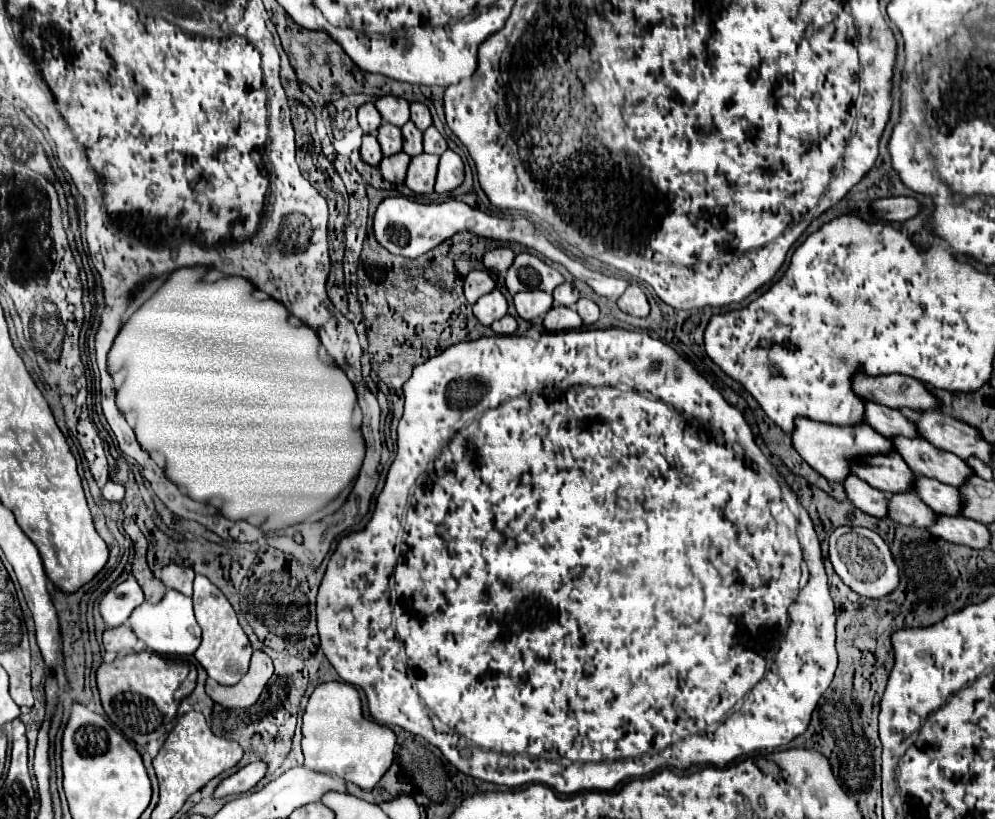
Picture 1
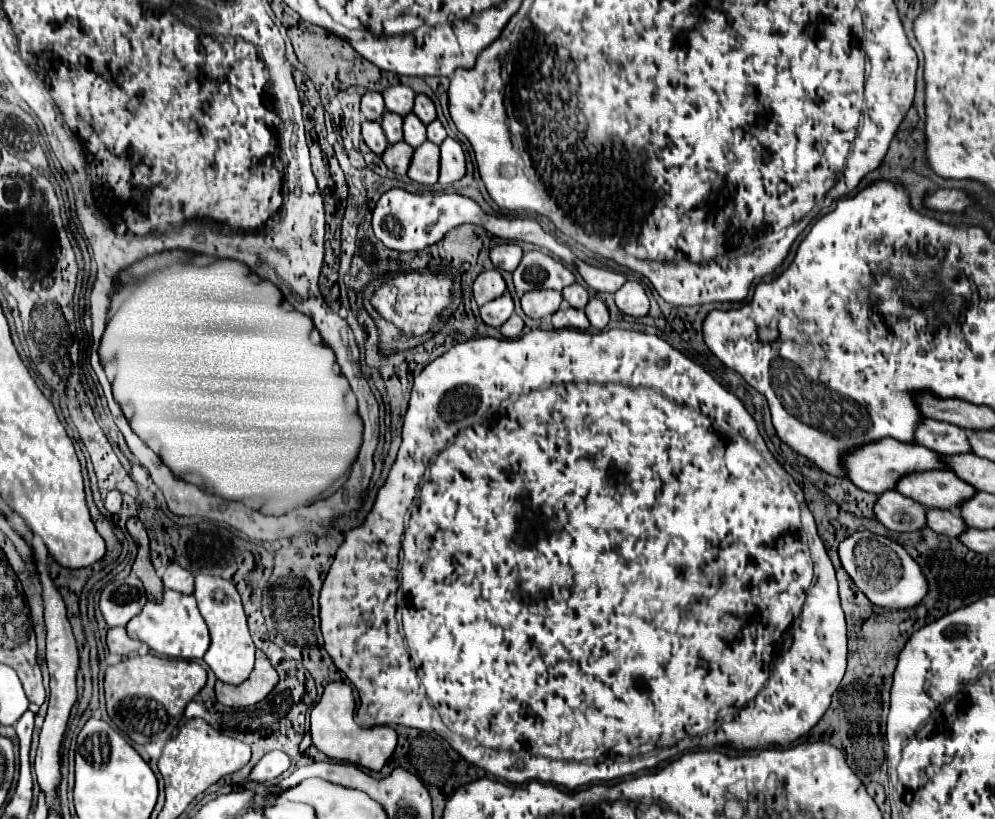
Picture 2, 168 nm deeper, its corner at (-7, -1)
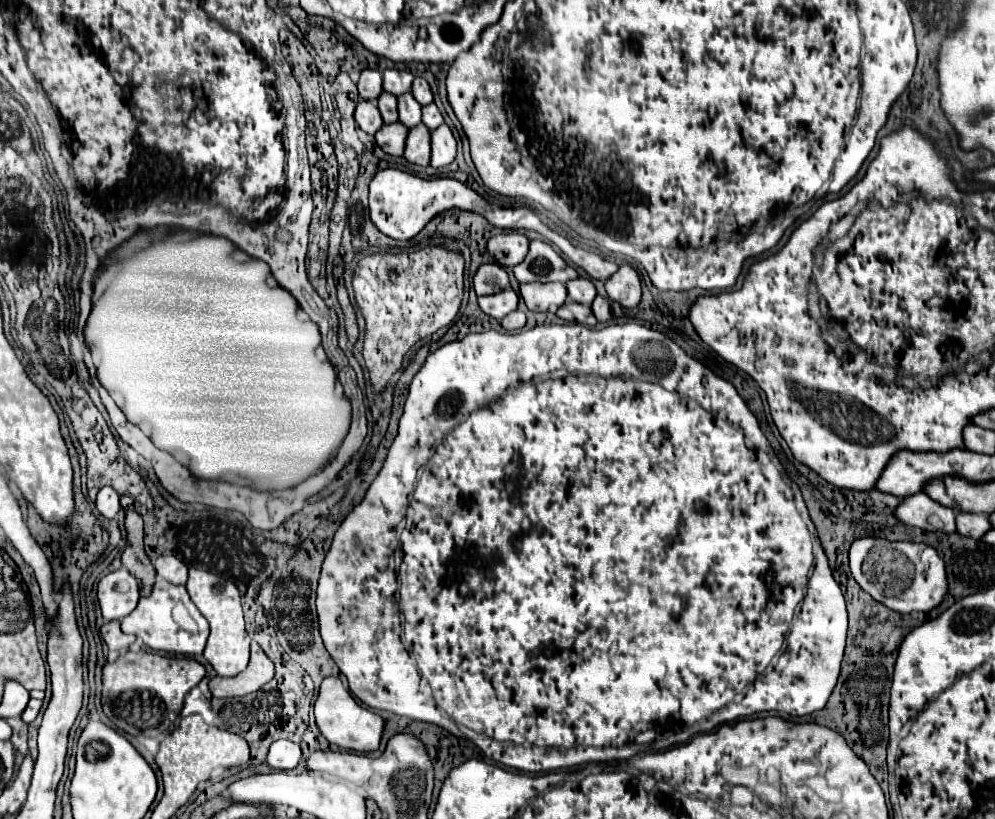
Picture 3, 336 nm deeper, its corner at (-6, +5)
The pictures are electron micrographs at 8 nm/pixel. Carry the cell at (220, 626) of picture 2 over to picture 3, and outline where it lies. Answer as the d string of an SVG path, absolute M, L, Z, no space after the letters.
M197 568L189 570L189 580L187 580L187 592L193 600L193 604L199 608L199 612L207 618L211 626L211 634L205 646L205 660L215 668L219 676L235 676L247 668L249 662L249 644L251 638L245 632L245 622L243 622L243 610L241 610L241 598L239 590L235 588L233 582L221 582L221 576L203 572Z

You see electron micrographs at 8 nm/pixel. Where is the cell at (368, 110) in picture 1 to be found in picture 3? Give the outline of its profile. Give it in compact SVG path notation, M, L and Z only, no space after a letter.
M365 68L361 72L361 76L359 76L357 90L359 90L359 98L375 102L379 98L379 94L383 92L383 88L381 88L381 72Z

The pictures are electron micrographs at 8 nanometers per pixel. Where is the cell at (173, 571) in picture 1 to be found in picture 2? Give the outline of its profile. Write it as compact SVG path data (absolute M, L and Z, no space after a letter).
M172 564L172 566L166 568L166 572L162 576L162 582L164 582L166 588L182 592L182 594L192 594L194 592L194 574L188 572L186 568L178 566L178 564Z

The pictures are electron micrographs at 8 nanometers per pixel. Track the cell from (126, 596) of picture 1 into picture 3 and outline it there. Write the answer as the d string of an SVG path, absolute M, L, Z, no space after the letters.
M123 568L107 574L97 585L97 597L103 618L121 620L131 614L139 602L139 584Z

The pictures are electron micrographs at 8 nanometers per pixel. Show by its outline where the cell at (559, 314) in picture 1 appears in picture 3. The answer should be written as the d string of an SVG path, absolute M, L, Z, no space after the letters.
M565 302L559 310L557 316L563 318L565 322L573 322L573 324L585 324L585 326L597 326L597 318L593 316L589 306L577 304L577 302Z

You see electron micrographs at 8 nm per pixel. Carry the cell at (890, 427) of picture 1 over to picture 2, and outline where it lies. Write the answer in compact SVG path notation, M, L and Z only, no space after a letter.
M920 420L914 430L914 440L920 446L926 446L938 454L962 454L970 452L966 430L948 422L938 420Z

